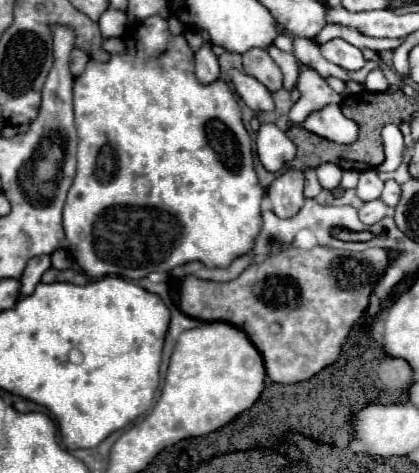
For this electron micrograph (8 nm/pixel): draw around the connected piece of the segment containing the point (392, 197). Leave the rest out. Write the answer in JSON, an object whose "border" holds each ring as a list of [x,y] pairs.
{"border":[[[388,180],[386,186],[384,186],[384,192],[380,196],[380,200],[386,204],[386,206],[396,206],[398,200],[400,200],[400,186],[394,182],[394,180]]]}

